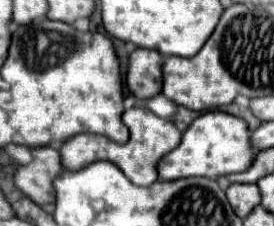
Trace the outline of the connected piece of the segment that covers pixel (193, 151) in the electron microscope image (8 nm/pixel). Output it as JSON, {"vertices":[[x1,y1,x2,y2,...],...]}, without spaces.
{"vertices":[[206,111,196,117,188,129,182,133,182,141,176,149,164,155,156,169,162,181,172,181,180,177,212,177,218,179,228,173,240,173,248,169,256,151,250,147,248,125,230,113,224,111]]}

